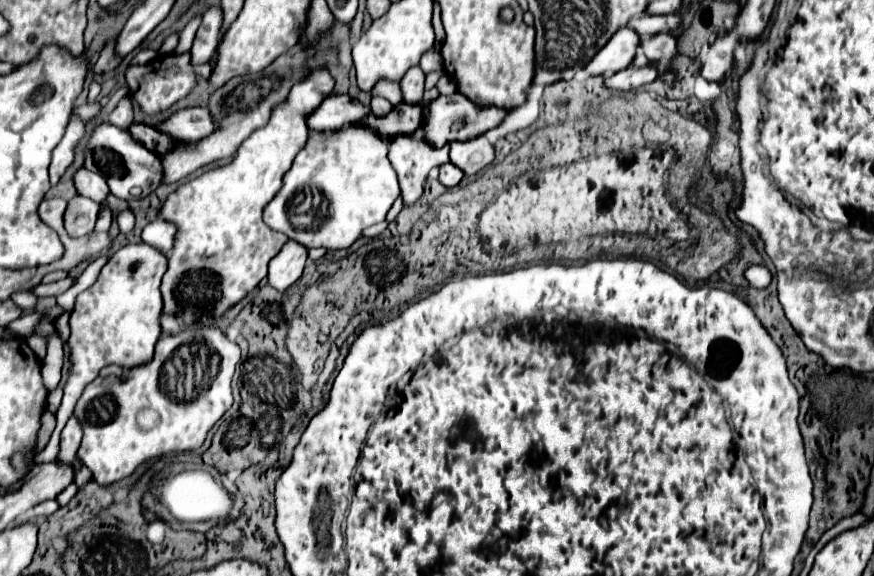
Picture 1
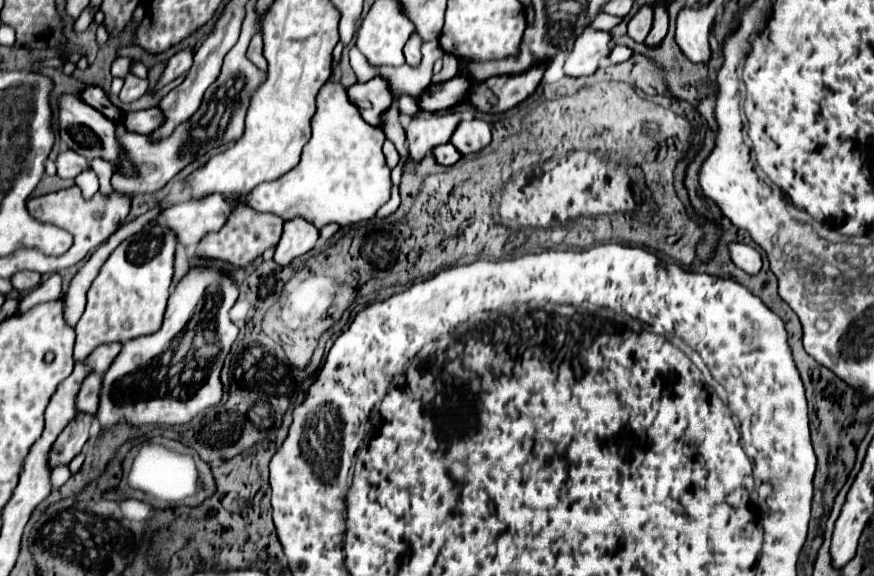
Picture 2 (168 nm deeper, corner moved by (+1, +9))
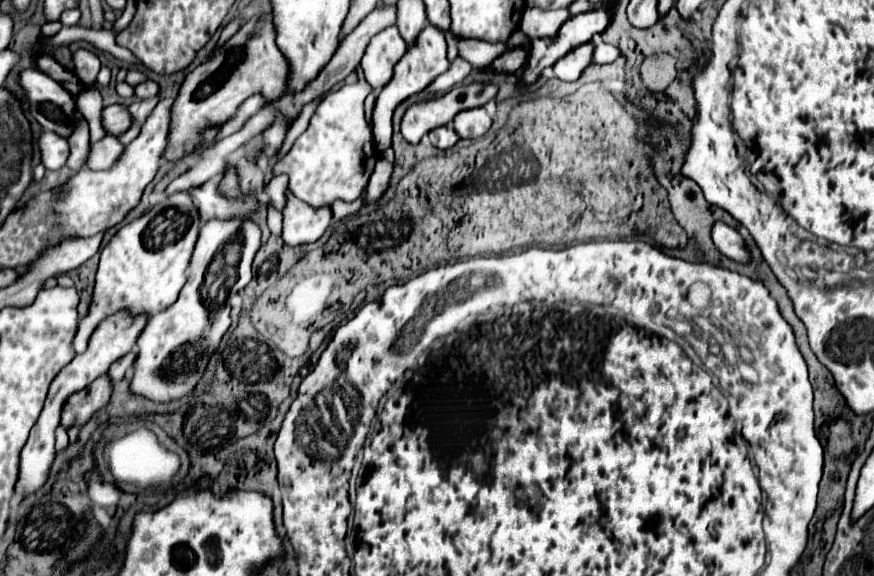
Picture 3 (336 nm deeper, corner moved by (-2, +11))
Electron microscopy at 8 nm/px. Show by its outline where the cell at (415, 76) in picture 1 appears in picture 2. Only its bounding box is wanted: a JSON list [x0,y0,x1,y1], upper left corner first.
[403,32,423,66]

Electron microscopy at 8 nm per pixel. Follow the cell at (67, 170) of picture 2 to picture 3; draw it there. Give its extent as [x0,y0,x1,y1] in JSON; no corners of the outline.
[40,132,70,170]

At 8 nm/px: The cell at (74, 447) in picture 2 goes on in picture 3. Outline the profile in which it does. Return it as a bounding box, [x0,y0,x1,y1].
[62,376,112,430]

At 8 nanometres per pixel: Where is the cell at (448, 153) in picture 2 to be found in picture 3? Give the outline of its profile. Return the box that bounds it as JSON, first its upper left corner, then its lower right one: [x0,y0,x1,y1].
[428,126,460,150]

